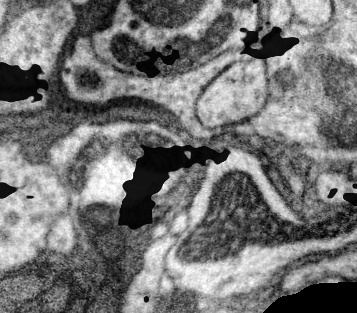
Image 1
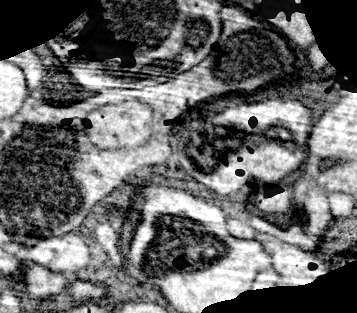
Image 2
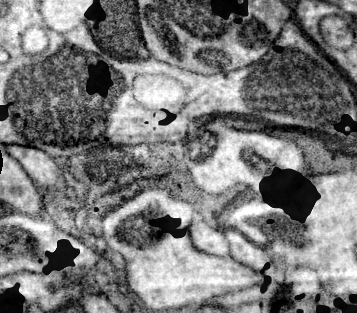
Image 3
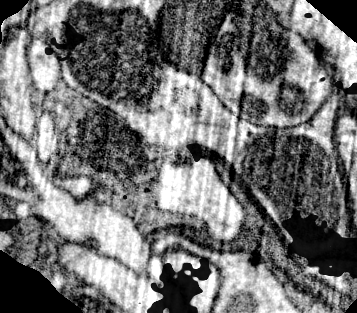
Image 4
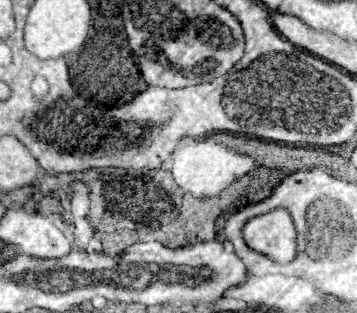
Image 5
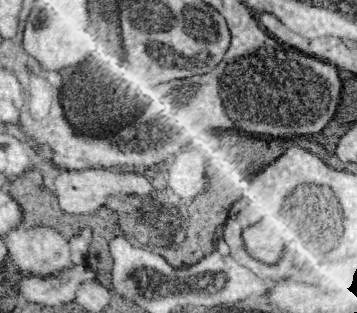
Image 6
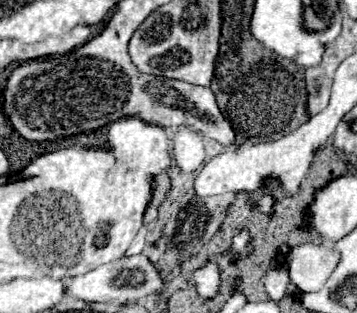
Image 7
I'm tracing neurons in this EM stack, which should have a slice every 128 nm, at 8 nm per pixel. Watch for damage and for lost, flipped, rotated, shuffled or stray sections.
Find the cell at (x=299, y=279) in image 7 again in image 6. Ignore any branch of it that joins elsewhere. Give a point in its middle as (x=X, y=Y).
(x=39, y=251)

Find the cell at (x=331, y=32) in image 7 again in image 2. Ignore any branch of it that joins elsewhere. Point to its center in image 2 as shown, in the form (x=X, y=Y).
(x=5, y=90)

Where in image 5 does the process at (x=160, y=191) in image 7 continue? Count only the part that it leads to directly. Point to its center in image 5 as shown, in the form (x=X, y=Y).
(x=197, y=222)

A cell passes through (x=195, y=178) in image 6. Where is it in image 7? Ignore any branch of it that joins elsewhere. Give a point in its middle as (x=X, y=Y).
(x=188, y=148)

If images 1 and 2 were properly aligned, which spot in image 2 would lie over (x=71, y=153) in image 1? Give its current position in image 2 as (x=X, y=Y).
(x=299, y=112)

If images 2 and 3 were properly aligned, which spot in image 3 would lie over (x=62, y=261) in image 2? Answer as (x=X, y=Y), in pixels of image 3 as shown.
(x=36, y=178)

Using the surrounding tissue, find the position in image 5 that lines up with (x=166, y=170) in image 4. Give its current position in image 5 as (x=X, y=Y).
(x=184, y=175)

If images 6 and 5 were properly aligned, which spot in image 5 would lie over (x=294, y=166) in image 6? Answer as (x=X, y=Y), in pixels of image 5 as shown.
(x=308, y=171)

